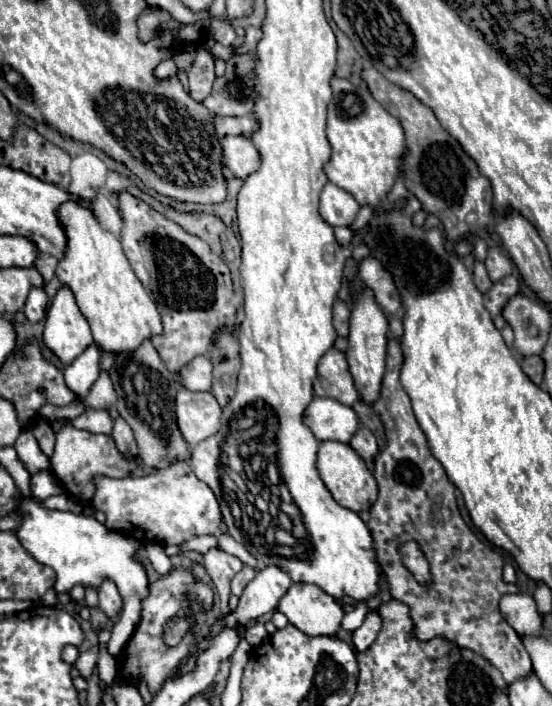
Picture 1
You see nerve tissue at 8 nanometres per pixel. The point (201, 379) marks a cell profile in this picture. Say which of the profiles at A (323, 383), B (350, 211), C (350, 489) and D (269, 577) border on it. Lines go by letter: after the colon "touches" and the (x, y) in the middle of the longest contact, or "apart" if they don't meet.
A: apart
B: apart
C: apart
D: apart

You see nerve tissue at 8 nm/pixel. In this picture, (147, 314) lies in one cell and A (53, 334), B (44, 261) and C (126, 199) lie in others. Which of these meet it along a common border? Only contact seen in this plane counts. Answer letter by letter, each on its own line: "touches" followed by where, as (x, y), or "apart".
A: touches (81, 311)
B: touches (55, 268)
C: touches (143, 286)

